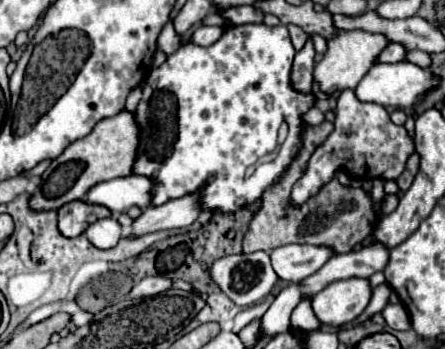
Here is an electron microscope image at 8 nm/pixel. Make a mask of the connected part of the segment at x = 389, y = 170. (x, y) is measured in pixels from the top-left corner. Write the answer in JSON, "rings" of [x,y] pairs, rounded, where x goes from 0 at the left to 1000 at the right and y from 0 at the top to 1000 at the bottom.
{"rings":[[[773,255],[760,278],[760,312],[755,312],[755,347],[751,375],[733,398],[728,415],[710,427],[701,456],[692,461],[692,484],[683,507],[674,507],[661,524],[656,542],[656,582],[674,587],[697,559],[710,559],[724,524],[737,524],[755,484],[773,484],[787,501],[804,513],[890,513],[912,473],[912,456],[921,438],[930,438],[933,418],[917,393],[908,364],[894,364],[876,347],[872,318],[858,301],[845,295],[818,295],[800,278],[791,255]]]}

